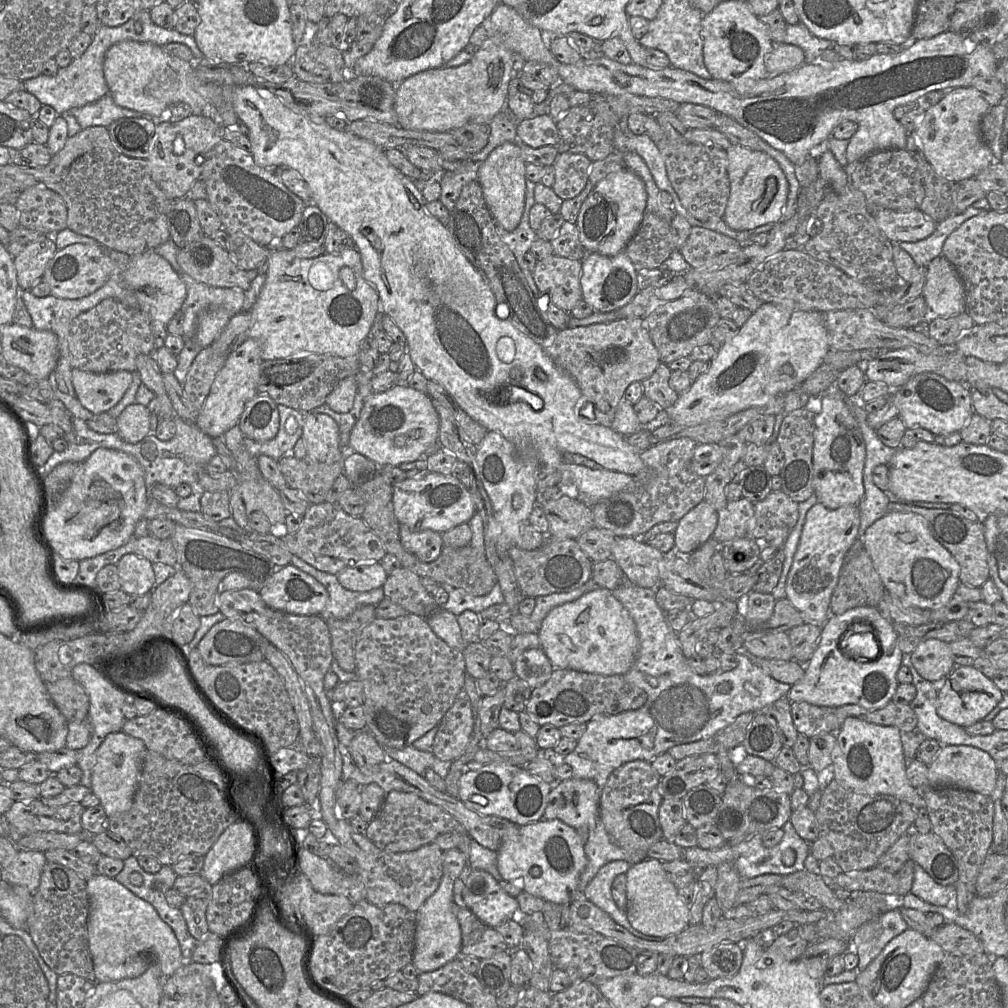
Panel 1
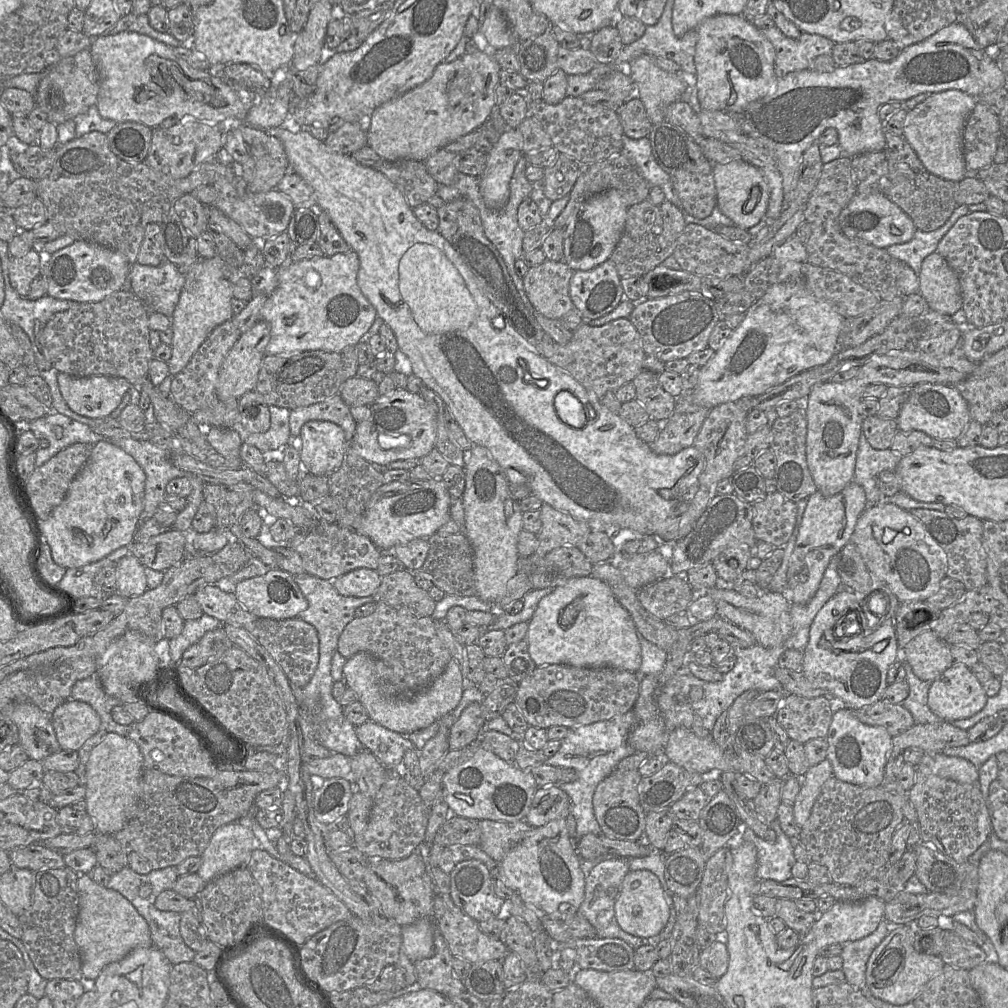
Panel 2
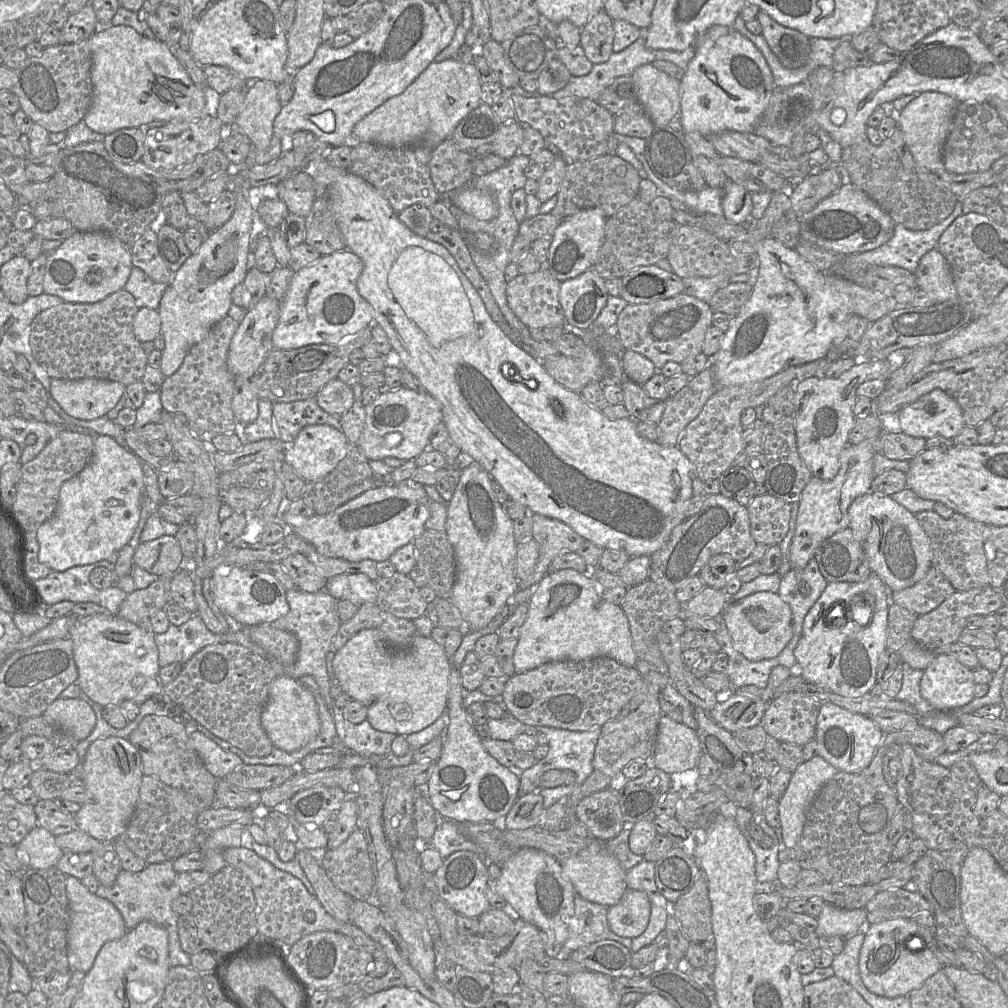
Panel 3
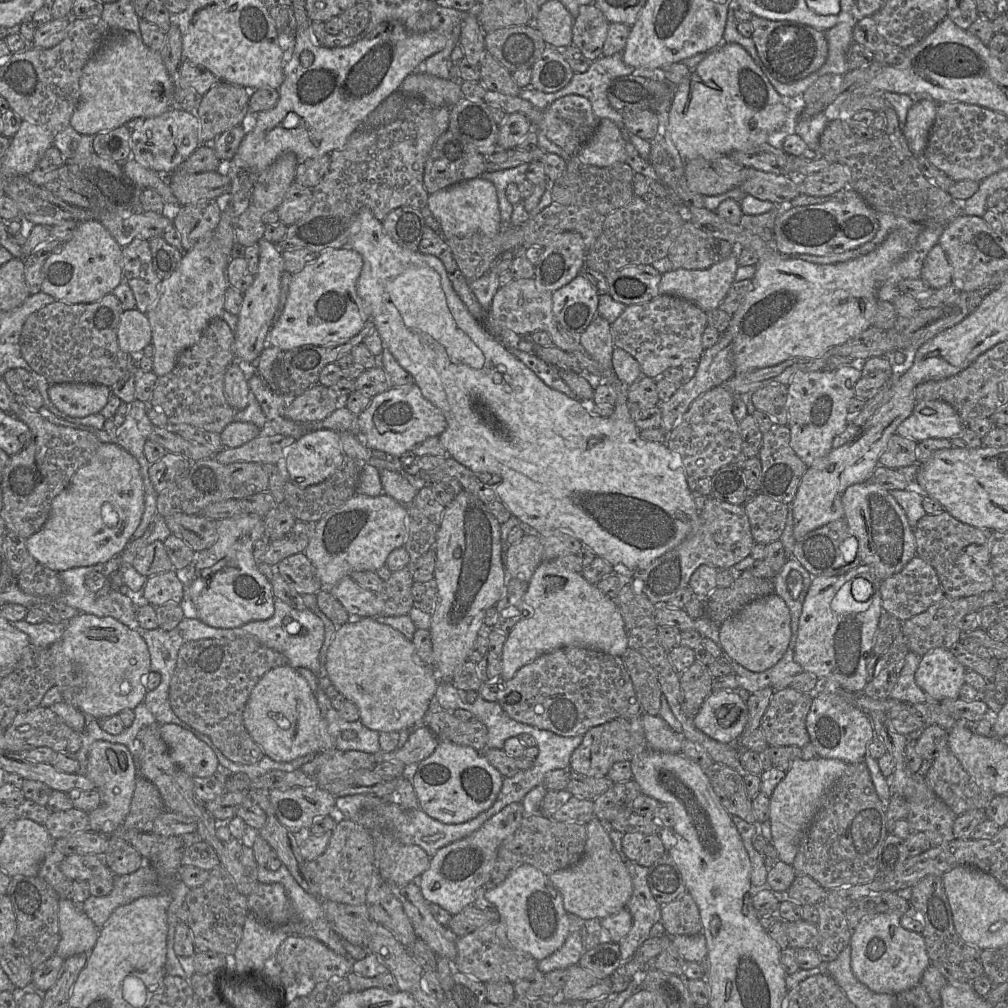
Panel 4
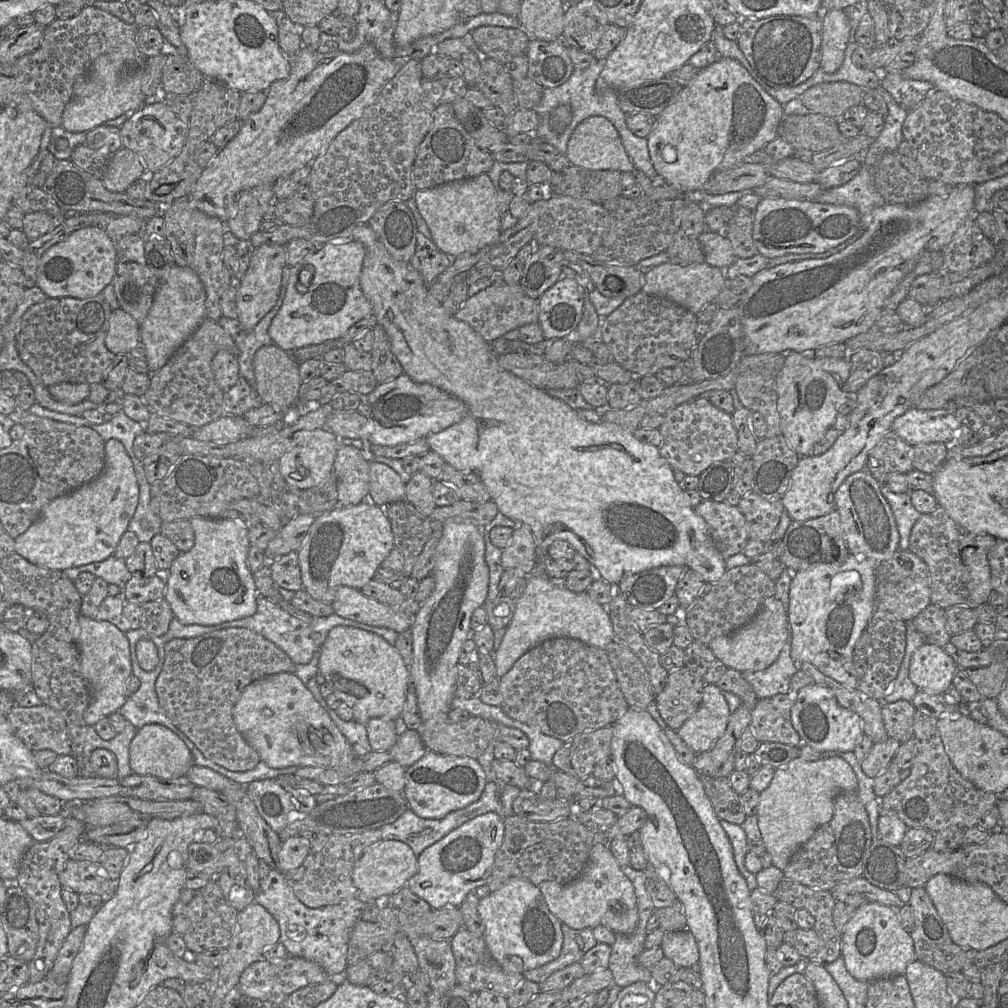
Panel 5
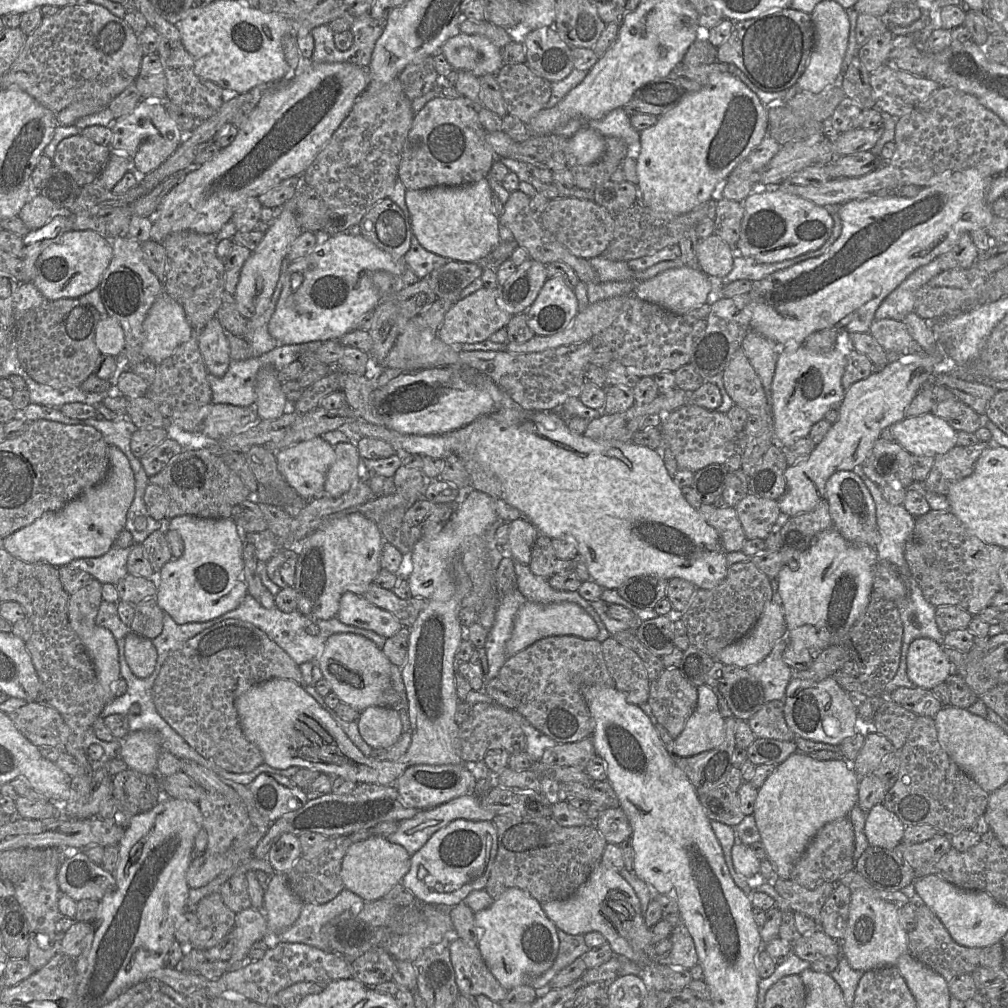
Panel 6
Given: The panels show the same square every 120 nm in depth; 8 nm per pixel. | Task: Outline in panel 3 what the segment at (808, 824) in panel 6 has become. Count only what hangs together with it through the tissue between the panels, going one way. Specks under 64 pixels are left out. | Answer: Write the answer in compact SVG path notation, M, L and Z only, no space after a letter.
M821 756L804 761L792 773L789 785L779 800L782 843L788 849L794 849L802 835L808 809L820 789L839 772Z

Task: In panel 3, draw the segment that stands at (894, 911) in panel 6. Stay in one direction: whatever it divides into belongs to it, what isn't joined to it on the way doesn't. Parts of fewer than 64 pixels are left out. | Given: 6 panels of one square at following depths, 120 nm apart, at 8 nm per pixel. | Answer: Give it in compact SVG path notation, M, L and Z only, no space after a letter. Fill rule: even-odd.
M896 918L871 924L865 933L859 955L859 972L863 984L869 991L879 996L895 998L908 996L920 988L932 975L942 969L931 949L931 927L917 925L910 919ZM918 936L926 942L926 948L914 952L906 947L906 941Z

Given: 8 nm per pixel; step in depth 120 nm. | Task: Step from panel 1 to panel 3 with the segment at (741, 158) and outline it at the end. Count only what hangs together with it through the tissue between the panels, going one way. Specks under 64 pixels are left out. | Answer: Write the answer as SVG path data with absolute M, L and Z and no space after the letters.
M728 180L723 186L724 217L734 224L745 224L750 220L753 208L752 193L744 187Z

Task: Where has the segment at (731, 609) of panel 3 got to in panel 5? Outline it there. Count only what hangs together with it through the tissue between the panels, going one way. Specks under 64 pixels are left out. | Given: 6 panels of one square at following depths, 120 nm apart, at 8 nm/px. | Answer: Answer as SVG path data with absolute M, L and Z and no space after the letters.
M776 597L767 598L755 617L735 632L714 638L709 647L715 657L728 668L744 671L760 671L778 658L788 636L787 610Z

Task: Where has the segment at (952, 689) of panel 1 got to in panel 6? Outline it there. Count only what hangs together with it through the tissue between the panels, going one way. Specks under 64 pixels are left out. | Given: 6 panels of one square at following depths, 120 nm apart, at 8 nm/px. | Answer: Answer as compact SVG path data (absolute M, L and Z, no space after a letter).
M917 638L911 642L906 656L907 674L915 686L932 690L944 683L951 673L955 673L943 647L930 638Z

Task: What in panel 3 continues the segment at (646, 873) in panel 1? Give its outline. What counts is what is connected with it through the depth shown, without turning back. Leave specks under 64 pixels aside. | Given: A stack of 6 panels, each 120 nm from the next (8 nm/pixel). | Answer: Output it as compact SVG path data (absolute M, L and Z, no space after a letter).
M627 888L619 902L608 907L607 921L616 935L632 939L645 931L650 913L651 905L647 894Z

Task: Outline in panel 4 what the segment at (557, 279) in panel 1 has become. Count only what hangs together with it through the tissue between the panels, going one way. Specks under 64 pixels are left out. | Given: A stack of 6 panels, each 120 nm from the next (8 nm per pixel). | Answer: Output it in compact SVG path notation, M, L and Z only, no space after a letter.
M533 278L513 279L495 293L490 308L485 310L484 328L493 337L501 336L504 330L511 330L519 335L545 331L551 336L553 346L565 352L575 351L581 346L580 334L570 334L560 327L552 312L552 293L539 289Z

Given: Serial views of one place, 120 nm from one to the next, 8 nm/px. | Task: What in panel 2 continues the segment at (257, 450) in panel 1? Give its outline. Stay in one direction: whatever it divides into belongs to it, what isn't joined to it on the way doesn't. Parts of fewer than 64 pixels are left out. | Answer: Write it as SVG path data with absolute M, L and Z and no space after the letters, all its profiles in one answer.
M269 406L270 427L264 433L243 433L243 442L255 446L261 452L276 450L286 445L291 437L289 427L290 409Z

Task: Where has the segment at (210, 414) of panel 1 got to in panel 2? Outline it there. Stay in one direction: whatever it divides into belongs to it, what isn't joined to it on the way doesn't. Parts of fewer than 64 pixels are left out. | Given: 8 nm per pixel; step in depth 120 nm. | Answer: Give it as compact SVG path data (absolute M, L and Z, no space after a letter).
M263 320L240 335L220 368L216 392L221 401L255 390L269 340L270 326Z

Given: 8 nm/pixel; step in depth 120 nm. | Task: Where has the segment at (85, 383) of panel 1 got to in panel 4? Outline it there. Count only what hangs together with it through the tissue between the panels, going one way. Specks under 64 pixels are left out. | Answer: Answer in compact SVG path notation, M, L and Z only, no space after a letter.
M59 383L48 388L52 403L60 411L78 418L101 413L111 394L111 388L102 384Z

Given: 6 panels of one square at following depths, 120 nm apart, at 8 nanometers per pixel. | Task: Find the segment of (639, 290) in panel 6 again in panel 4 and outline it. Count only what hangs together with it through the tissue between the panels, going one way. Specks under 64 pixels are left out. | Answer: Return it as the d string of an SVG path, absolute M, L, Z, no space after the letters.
M739 243L733 244L733 253L724 259L720 259L711 267L703 270L674 269L662 274L659 283L660 295L670 295L687 300L704 312L718 308L720 302L726 296L731 284L735 281L735 274L739 267L738 255L742 249Z

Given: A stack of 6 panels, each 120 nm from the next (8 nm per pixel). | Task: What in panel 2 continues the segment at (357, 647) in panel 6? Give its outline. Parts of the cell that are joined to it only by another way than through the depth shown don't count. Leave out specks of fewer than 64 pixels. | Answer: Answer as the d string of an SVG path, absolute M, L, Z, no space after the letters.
M358 652L347 659L343 667L343 674L346 686L356 692L358 701L366 708L369 720L400 734L409 734L426 728L446 713L454 710L466 687L461 668L454 659L449 661L443 673L426 689L409 697L386 694L382 684L388 685L392 673L382 661L366 652Z

